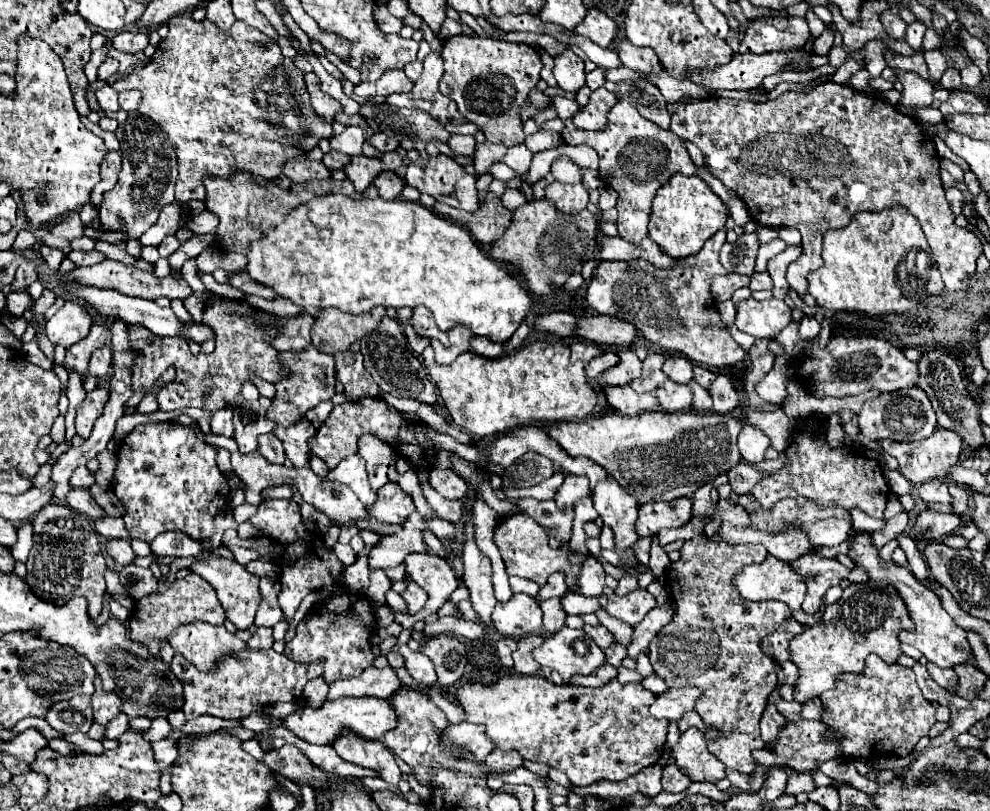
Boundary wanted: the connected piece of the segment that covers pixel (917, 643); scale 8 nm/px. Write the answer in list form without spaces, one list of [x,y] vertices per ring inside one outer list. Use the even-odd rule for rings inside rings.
[[[855,534],[853,546],[851,546],[851,550],[849,550],[847,556],[853,562],[857,562],[859,566],[863,566],[867,570],[867,574],[869,574],[871,580],[879,580],[879,582],[885,582],[885,584],[893,584],[897,588],[897,592],[901,594],[901,598],[905,600],[907,610],[909,610],[909,616],[915,622],[915,630],[913,632],[901,632],[899,634],[899,640],[903,644],[915,646],[917,650],[923,652],[923,656],[929,662],[937,664],[939,668],[955,668],[955,666],[959,666],[963,662],[969,662],[969,658],[973,654],[971,654],[971,646],[967,642],[967,634],[965,634],[965,630],[961,626],[957,626],[953,622],[953,618],[941,606],[941,600],[937,598],[935,592],[931,592],[923,582],[919,582],[905,566],[897,566],[897,564],[889,564],[889,562],[879,562],[877,548],[873,548],[871,538],[867,538],[867,536]]]

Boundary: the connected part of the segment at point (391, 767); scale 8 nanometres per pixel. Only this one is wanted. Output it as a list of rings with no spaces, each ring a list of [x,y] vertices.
[[[343,730],[343,736],[333,742],[333,748],[343,760],[363,768],[371,768],[385,782],[399,786],[401,770],[395,762],[395,756],[391,754],[391,750],[387,750],[381,740],[365,740],[351,730]]]

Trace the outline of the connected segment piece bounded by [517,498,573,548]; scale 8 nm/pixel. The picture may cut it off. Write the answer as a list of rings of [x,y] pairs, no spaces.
[[[521,498],[517,500],[517,508],[529,514],[535,522],[541,526],[549,526],[551,538],[549,546],[559,548],[571,538],[571,522],[573,522],[573,508],[559,508],[555,506],[553,500],[549,502],[539,502],[535,498]]]

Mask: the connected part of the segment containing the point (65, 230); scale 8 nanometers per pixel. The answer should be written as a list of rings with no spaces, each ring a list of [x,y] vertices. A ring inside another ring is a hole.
[[[75,210],[75,214],[67,214],[63,220],[59,220],[53,228],[51,228],[53,234],[57,236],[63,236],[67,240],[75,238],[75,236],[83,236],[85,234],[85,224],[81,222],[79,218],[79,212]]]

